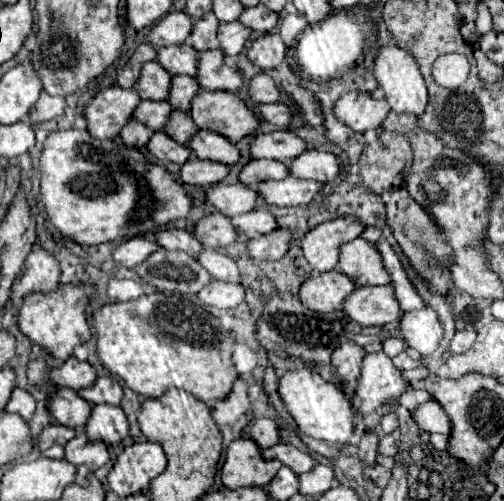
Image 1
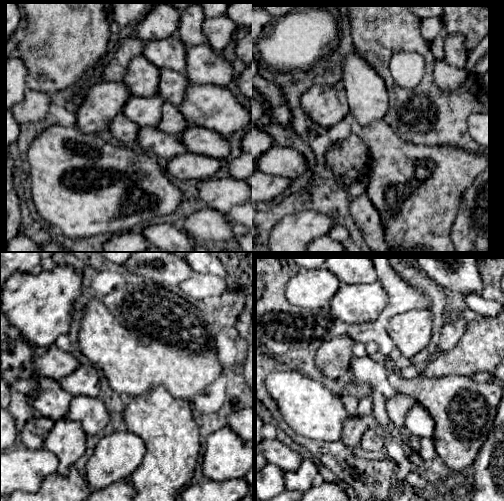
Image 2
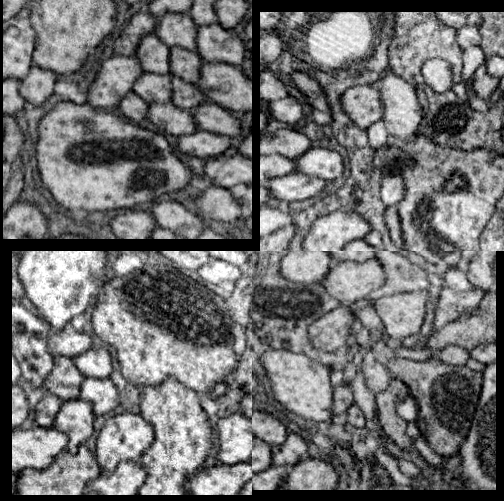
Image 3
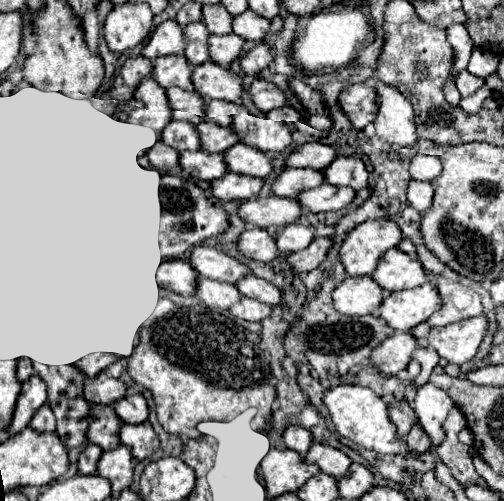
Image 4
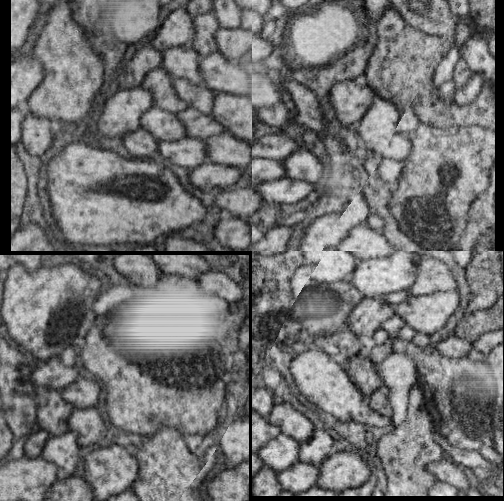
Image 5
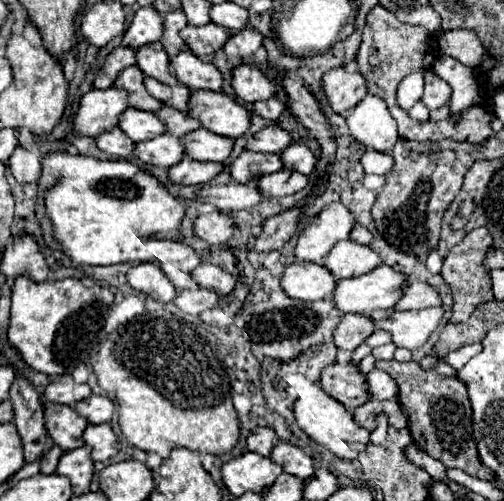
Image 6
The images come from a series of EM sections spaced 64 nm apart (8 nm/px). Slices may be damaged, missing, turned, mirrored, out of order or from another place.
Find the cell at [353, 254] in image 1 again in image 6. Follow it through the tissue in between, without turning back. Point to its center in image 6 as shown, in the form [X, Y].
[347, 261]

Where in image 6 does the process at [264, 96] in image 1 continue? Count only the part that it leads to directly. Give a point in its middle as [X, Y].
[250, 85]

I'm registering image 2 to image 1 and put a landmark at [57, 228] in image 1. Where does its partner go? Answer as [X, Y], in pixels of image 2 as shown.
[39, 222]

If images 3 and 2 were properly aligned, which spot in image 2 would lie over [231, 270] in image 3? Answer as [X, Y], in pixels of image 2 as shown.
[219, 285]

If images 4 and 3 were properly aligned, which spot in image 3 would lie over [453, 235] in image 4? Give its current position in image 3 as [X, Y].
[427, 234]

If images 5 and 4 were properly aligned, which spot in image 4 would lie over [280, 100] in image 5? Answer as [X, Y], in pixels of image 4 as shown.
[299, 104]

